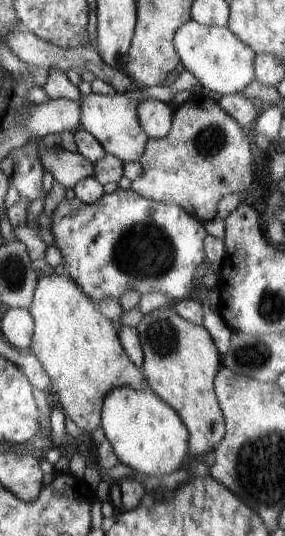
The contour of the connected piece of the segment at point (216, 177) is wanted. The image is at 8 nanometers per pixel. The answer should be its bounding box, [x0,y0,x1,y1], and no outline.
[130,94,253,224]

